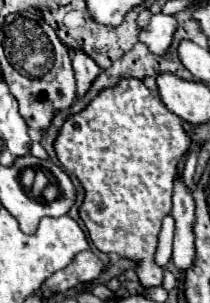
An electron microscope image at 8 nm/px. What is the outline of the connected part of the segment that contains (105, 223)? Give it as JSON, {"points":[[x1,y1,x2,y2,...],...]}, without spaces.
{"points":[[124,77,118,85,100,91,86,109,76,115,68,115,54,141,54,151,68,175,74,175,84,187,84,201,78,209,92,243,102,253,116,253,130,259,136,265,142,287,158,287,162,283,164,269,156,265,156,245,164,215,172,211,172,181,178,173,178,163,188,151,190,135,184,129,184,121,168,111,158,95,154,95,140,79]]}

